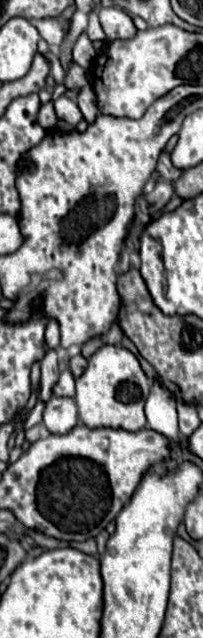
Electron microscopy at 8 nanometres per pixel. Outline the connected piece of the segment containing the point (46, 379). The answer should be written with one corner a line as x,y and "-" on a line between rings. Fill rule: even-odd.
47,349
45,357
41,359
41,391
39,391
39,397
43,401
51,399
51,387
55,385
57,377
59,377
57,351
55,349

